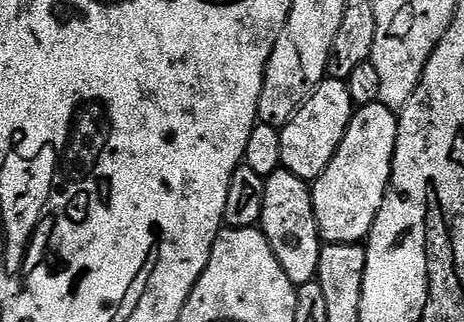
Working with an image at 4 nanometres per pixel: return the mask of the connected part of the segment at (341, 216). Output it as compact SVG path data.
M381 101L354 109L347 132L327 168L312 183L313 211L325 242L364 243L383 204L393 167L398 115Z

